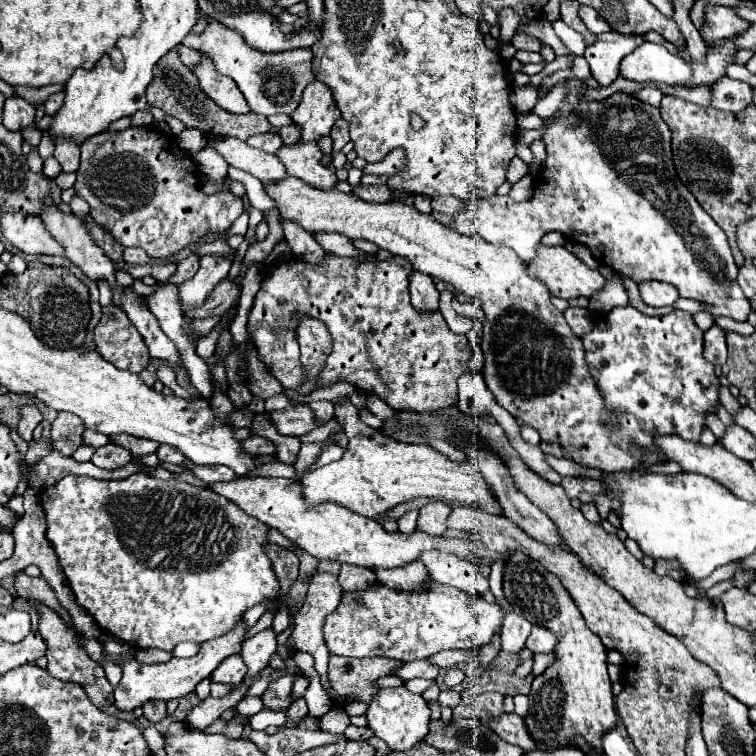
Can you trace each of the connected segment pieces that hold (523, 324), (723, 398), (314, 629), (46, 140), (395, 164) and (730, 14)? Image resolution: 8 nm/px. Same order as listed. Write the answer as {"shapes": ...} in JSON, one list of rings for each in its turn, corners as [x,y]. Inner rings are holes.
{"shapes":[[[[289,177],[279,183],[269,183],[269,185],[265,185],[265,191],[269,193],[271,199],[277,201],[279,213],[285,219],[299,223],[309,233],[327,231],[327,233],[341,233],[349,239],[371,241],[377,247],[387,249],[391,255],[409,259],[413,269],[453,285],[455,291],[477,297],[485,311],[483,343],[481,343],[481,351],[485,355],[485,367],[483,367],[485,383],[503,409],[507,409],[515,419],[521,419],[525,425],[531,425],[533,429],[539,431],[539,435],[541,435],[539,447],[545,453],[555,455],[555,457],[565,457],[565,459],[571,459],[575,463],[581,463],[585,467],[599,469],[599,471],[621,471],[621,469],[641,467],[641,463],[635,457],[631,457],[629,453],[625,453],[623,449],[615,447],[609,441],[609,431],[605,427],[605,421],[611,415],[609,415],[609,411],[603,409],[605,405],[599,395],[599,389],[587,373],[583,343],[571,333],[569,325],[563,319],[563,313],[553,307],[551,295],[545,289],[545,283],[529,277],[525,271],[525,263],[509,247],[493,245],[481,237],[461,235],[461,233],[441,225],[431,215],[423,215],[415,207],[405,205],[403,201],[367,203],[353,193],[347,195],[337,189],[333,189],[333,191],[313,189],[305,183],[301,183],[301,179],[297,179],[297,177]],[[573,367],[579,373],[575,377],[571,377]]],[[[721,387],[721,395],[719,395],[719,401],[721,401],[721,405],[727,409],[727,413],[731,413],[731,415],[735,415],[737,411],[739,411],[739,401],[729,393],[729,389],[725,389],[725,387]]],[[[317,573],[317,575],[311,579],[309,591],[307,591],[307,599],[305,599],[301,611],[295,615],[295,625],[293,625],[293,631],[291,631],[291,635],[289,635],[289,639],[287,639],[287,649],[289,649],[289,653],[305,651],[305,653],[311,653],[311,655],[315,657],[315,663],[319,665],[321,685],[326,691],[330,688],[329,677],[327,677],[329,651],[327,651],[327,647],[325,647],[321,627],[323,627],[325,615],[329,615],[329,613],[333,611],[333,607],[339,605],[341,591],[343,591],[343,589],[341,589],[341,585],[337,583],[337,577],[335,577],[335,575],[331,575],[331,573]]],[[[43,131],[43,137],[41,137],[41,143],[39,143],[37,151],[39,151],[39,155],[41,155],[43,159],[47,159],[47,157],[53,155],[53,141],[51,141],[51,137],[49,137],[47,131]]],[[[395,149],[381,163],[369,163],[363,169],[363,173],[371,173],[371,175],[393,175],[393,173],[397,173],[403,167],[403,161],[405,161],[403,151],[401,149]]],[[[707,5],[705,23],[701,25],[701,37],[705,43],[714,43],[730,36],[741,35],[749,28],[750,23],[737,17],[731,7]]]]}

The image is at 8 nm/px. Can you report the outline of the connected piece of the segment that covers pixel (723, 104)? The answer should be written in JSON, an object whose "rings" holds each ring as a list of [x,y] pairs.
{"rings":[[[721,77],[711,85],[711,107],[721,111],[743,111],[751,103],[753,89],[743,83],[729,77]]]}

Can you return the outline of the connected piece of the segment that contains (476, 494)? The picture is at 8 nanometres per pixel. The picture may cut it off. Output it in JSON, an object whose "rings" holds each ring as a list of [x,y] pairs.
{"rings":[[[349,399],[335,403],[335,417],[343,423],[345,433],[351,435],[351,443],[339,461],[315,469],[301,479],[307,503],[313,505],[331,499],[359,515],[379,517],[391,507],[415,497],[445,497],[449,501],[479,501],[487,513],[501,515],[493,491],[477,467],[467,459],[463,463],[453,463],[429,445],[413,445],[389,439],[377,429],[365,425]]]}

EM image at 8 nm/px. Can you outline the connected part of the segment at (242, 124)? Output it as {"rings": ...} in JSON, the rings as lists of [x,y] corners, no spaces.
{"rings":[[[177,49],[169,51],[161,59],[161,63],[157,63],[153,81],[147,87],[147,103],[153,105],[153,107],[163,109],[171,117],[177,117],[189,129],[199,129],[201,133],[209,133],[209,137],[237,137],[241,141],[247,141],[253,135],[259,135],[259,133],[265,133],[265,131],[273,131],[273,125],[267,121],[265,115],[257,115],[257,113],[231,115],[225,109],[217,107],[213,103],[213,99],[209,101],[209,97],[201,91],[201,87],[197,83],[197,77],[191,73],[189,67],[185,67],[181,63]]]}

